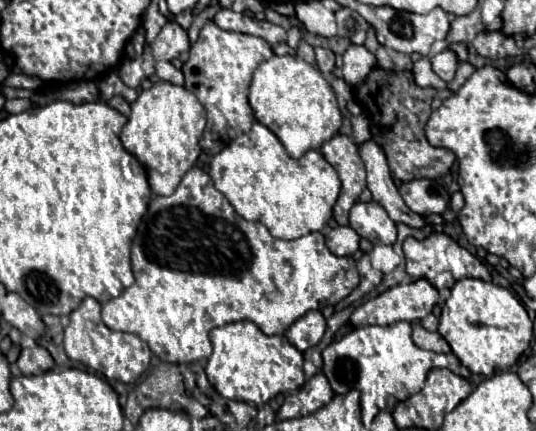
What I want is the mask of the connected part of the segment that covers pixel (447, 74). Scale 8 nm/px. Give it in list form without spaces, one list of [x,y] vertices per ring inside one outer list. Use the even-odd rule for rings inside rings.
[[[445,48],[445,50],[441,50],[439,54],[435,54],[433,58],[431,58],[431,68],[433,68],[433,72],[441,78],[441,80],[445,80],[445,82],[451,82],[453,78],[455,78],[455,70],[457,70],[457,56],[455,56],[455,52],[451,50],[451,48]]]

